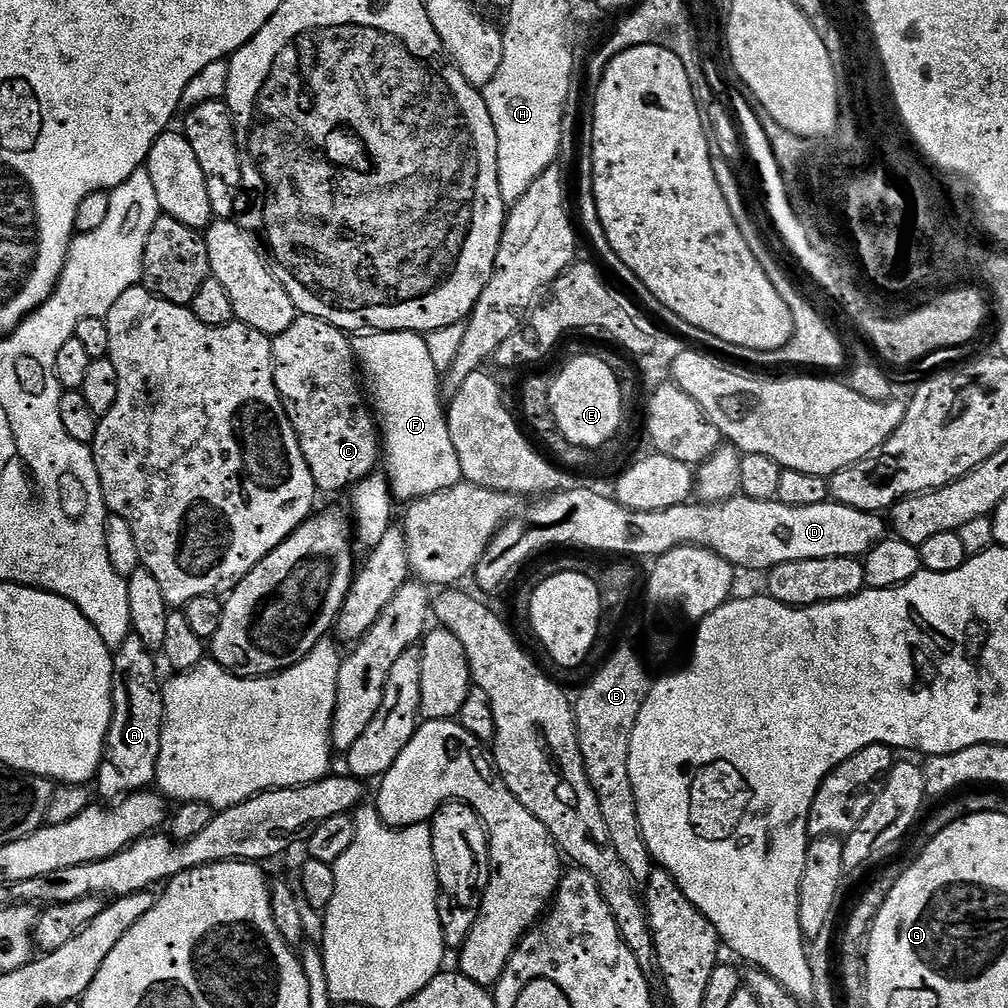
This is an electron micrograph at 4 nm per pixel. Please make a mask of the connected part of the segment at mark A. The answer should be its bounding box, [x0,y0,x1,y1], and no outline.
[99,634,164,802]

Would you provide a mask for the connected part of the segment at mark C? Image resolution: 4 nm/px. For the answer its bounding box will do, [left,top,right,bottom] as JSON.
[271,314,382,493]

